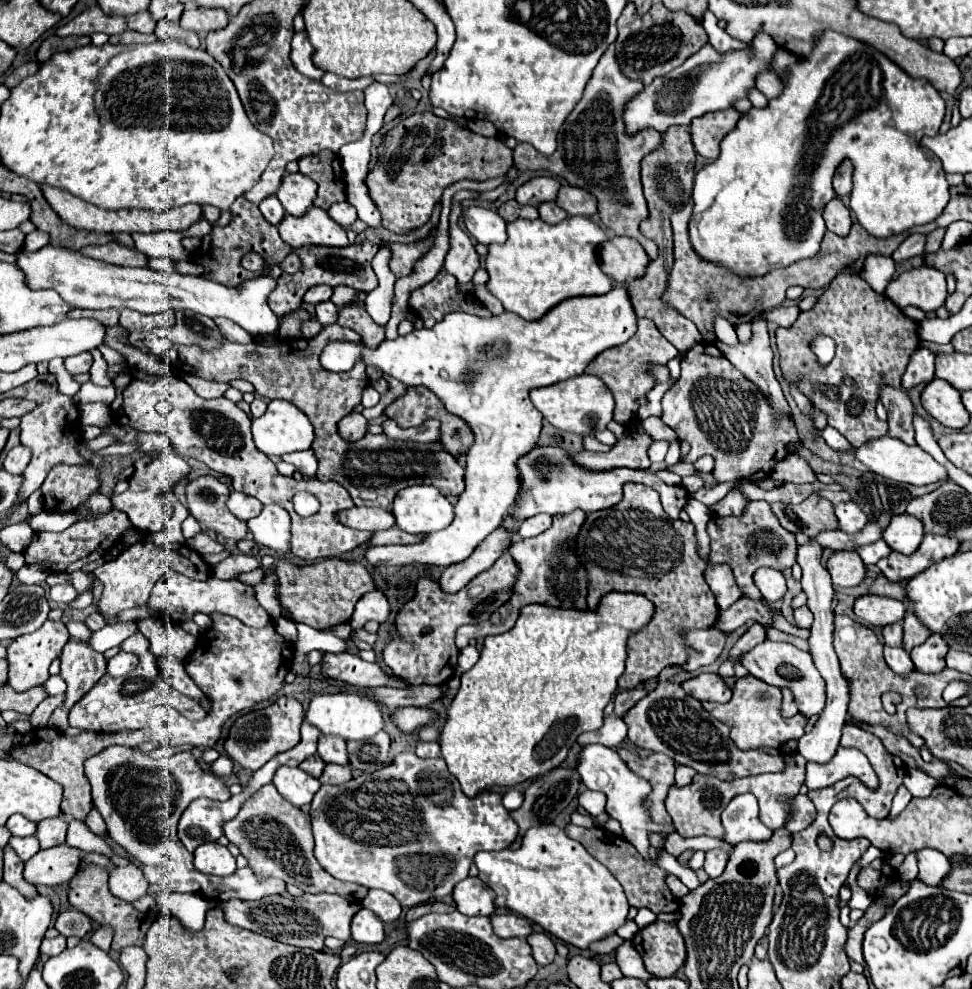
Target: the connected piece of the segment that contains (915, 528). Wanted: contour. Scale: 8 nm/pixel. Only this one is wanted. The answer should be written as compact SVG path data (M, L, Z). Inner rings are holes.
M906 513L892 517L890 525L882 533L882 539L890 545L890 549L904 553L904 555L914 553L922 541L922 537L924 537L924 533L922 533L920 521L916 521L916 517L906 515Z

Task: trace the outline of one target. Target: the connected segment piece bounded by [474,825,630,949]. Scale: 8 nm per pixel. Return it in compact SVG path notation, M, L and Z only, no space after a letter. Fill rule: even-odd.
M546 825L544 829L528 829L522 837L520 849L502 849L502 851L480 851L474 857L474 863L480 871L480 879L496 893L496 907L510 909L534 923L538 923L544 931L556 935L568 945L578 949L588 949L590 943L606 939L616 933L618 927L624 925L628 917L628 901L622 885L616 877L594 859L578 841L570 839L562 829L554 825Z

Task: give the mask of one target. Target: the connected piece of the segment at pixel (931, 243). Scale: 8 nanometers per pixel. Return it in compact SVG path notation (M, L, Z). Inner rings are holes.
M940 227L936 231L932 231L932 233L928 233L928 239L926 239L926 251L928 253L936 253L940 249L944 233L946 233L946 229L940 229Z

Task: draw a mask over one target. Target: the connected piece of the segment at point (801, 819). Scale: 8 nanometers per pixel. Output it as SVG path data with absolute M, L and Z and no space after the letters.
M796 795L790 803L794 803L794 805L790 805L790 807L794 807L794 813L790 813L790 815L794 815L794 819L788 819L788 823L784 827L790 833L794 833L794 831L804 829L804 825L808 825L808 821L812 819L814 809L812 809L812 803L808 801L806 795Z

